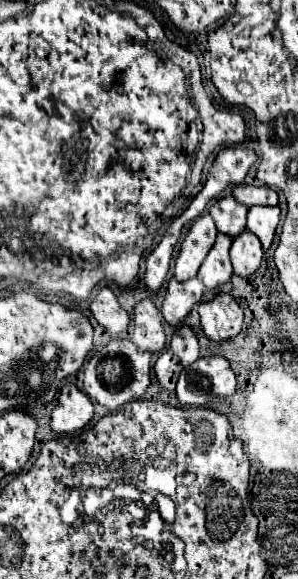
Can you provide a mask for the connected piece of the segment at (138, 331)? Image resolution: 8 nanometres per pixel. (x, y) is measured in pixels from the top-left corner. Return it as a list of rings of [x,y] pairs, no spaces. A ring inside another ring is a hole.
[[[144,299],[134,307],[132,341],[136,343],[138,351],[142,351],[142,353],[144,351],[146,353],[162,353],[166,347],[162,315],[150,299]]]

